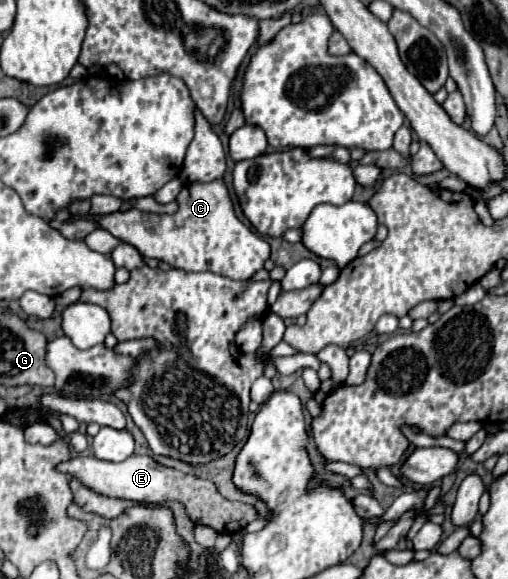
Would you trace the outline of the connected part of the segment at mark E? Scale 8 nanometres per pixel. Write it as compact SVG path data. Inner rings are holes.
M131 455L129 459L119 461L119 463L111 463L111 461L103 461L103 459L95 459L95 457L75 457L67 463L61 463L59 471L77 477L85 487L89 487L101 495L107 495L107 497L129 499L129 501L147 503L147 505L163 505L167 501L177 499L177 501L185 503L187 513L191 515L193 523L207 525L207 527L215 529L217 533L233 535L239 531L239 523L241 523L241 527L245 527L253 519L257 519L257 509L253 505L247 505L241 501L229 501L217 491L215 483L201 479L197 475L187 475L183 471L159 465L149 455ZM223 519L225 519L225 527L223 527Z

